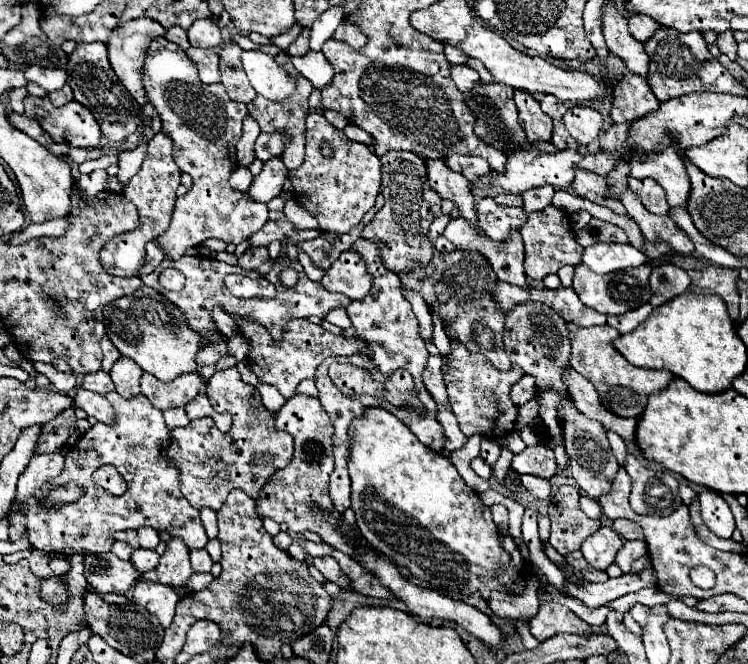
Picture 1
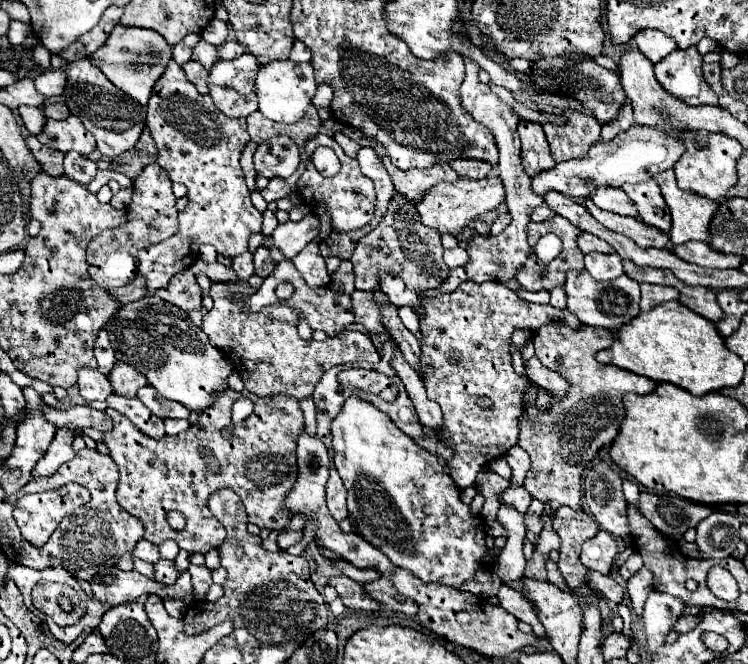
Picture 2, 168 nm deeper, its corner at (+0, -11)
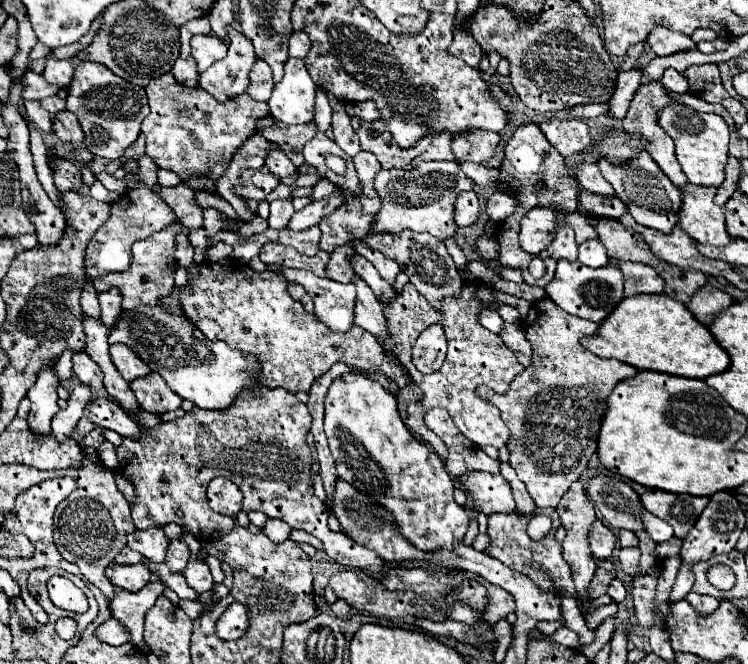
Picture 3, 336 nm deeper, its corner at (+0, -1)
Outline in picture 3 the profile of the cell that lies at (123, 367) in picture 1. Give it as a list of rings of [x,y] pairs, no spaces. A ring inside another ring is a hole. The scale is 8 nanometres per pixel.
[[[123,344],[111,346],[111,360],[117,366],[119,374],[127,382],[131,382],[131,380],[135,380],[139,376],[147,376],[151,372],[149,366],[129,346],[123,346]]]

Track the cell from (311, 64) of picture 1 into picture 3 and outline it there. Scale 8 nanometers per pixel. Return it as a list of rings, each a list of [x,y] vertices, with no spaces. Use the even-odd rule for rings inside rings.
[[[328,93],[329,104],[331,104],[331,110],[333,110],[333,122],[331,122],[331,136],[335,140],[335,144],[349,156],[355,156],[361,146],[359,146],[359,140],[355,138],[355,132],[351,130],[351,124],[349,124],[349,116],[345,112],[345,104],[331,93]]]

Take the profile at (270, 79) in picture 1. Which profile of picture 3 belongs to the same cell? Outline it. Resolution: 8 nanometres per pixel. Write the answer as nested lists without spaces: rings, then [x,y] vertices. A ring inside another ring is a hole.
[[[289,58],[285,62],[285,76],[275,84],[269,98],[271,116],[285,124],[307,124],[315,118],[317,86],[307,74],[303,60]]]

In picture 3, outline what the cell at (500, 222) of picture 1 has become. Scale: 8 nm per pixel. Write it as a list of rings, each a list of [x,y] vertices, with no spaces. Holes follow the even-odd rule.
[[[473,190],[457,196],[457,202],[455,202],[455,224],[457,226],[469,226],[469,224],[477,222],[479,212],[481,212],[479,200]]]

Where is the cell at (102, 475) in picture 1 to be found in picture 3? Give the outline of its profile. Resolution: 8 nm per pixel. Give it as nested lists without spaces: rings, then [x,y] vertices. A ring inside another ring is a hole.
[[[263,386],[251,394],[243,394],[231,410],[193,408],[175,422],[161,422],[155,428],[147,428],[147,434],[139,442],[125,438],[117,448],[117,456],[119,472],[135,482],[137,504],[131,506],[135,526],[151,528],[177,522],[185,524],[199,542],[227,536],[235,528],[235,520],[213,512],[205,494],[207,484],[215,476],[223,476],[243,492],[245,512],[261,510],[269,518],[279,518],[291,528],[301,528],[317,536],[325,546],[325,554],[343,566],[373,574],[383,572],[385,560],[373,550],[327,528],[329,510],[313,494],[311,448],[307,444],[309,428],[311,416],[307,414],[307,406],[295,394],[283,388],[269,390]],[[177,510],[183,512],[183,518],[177,516]]]

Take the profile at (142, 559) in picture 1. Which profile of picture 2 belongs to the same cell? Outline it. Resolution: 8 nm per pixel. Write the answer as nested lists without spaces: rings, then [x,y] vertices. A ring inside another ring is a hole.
[[[167,560],[155,562],[155,580],[163,582],[163,584],[175,584],[175,580],[177,580],[175,564],[167,562]]]

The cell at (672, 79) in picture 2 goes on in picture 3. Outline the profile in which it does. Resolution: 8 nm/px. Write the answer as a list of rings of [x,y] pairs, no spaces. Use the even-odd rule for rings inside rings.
[[[667,68],[667,70],[663,72],[663,76],[661,76],[659,82],[663,82],[663,86],[665,86],[667,90],[671,90],[671,92],[679,92],[679,94],[689,92],[689,86],[687,86],[683,74],[677,72],[677,70],[673,70],[673,68]]]

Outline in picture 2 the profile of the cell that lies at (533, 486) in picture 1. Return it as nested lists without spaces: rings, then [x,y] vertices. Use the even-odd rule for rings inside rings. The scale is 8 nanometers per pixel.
[[[507,488],[503,494],[501,494],[501,500],[505,502],[505,504],[511,504],[513,508],[517,508],[519,512],[527,512],[527,508],[529,508],[529,504],[531,504],[531,500],[533,500],[533,496],[525,490],[525,488]]]

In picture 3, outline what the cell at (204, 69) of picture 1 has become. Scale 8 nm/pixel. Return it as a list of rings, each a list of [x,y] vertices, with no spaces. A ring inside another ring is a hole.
[[[189,56],[187,60],[183,60],[183,58],[177,58],[177,62],[173,64],[173,76],[175,76],[175,80],[181,84],[181,86],[185,86],[185,88],[195,88],[197,86],[197,78],[199,78],[199,74],[197,74],[197,70],[195,70],[195,60]]]

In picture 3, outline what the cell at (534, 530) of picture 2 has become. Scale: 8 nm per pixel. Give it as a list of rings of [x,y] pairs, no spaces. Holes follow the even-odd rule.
[[[507,462],[501,464],[501,476],[505,476],[505,480],[509,482],[509,486],[511,486],[511,490],[513,490],[513,498],[515,498],[515,502],[517,502],[517,510],[519,510],[521,514],[531,512],[531,510],[535,508],[535,502],[531,502],[531,496],[527,494],[523,482],[519,480],[519,476],[515,474],[515,470],[513,470]]]

